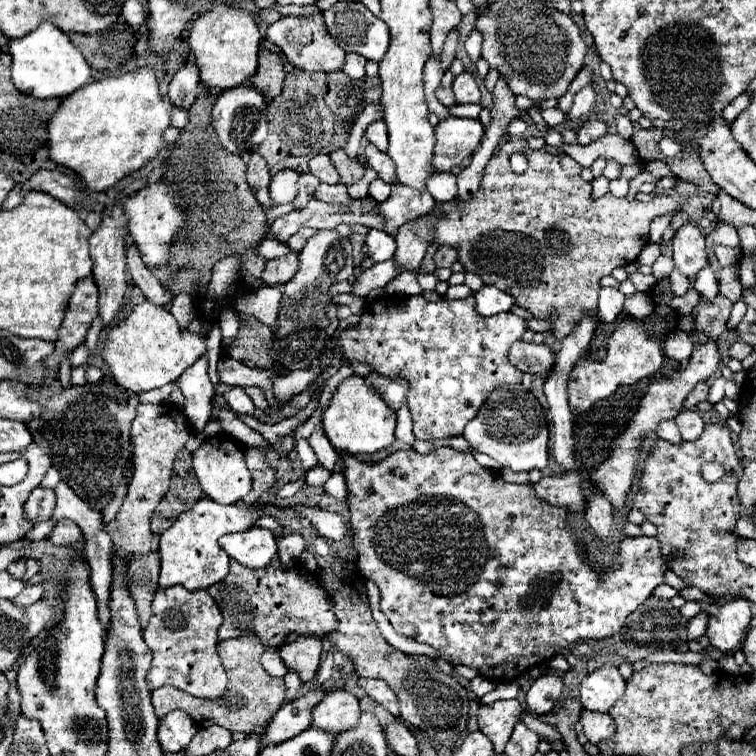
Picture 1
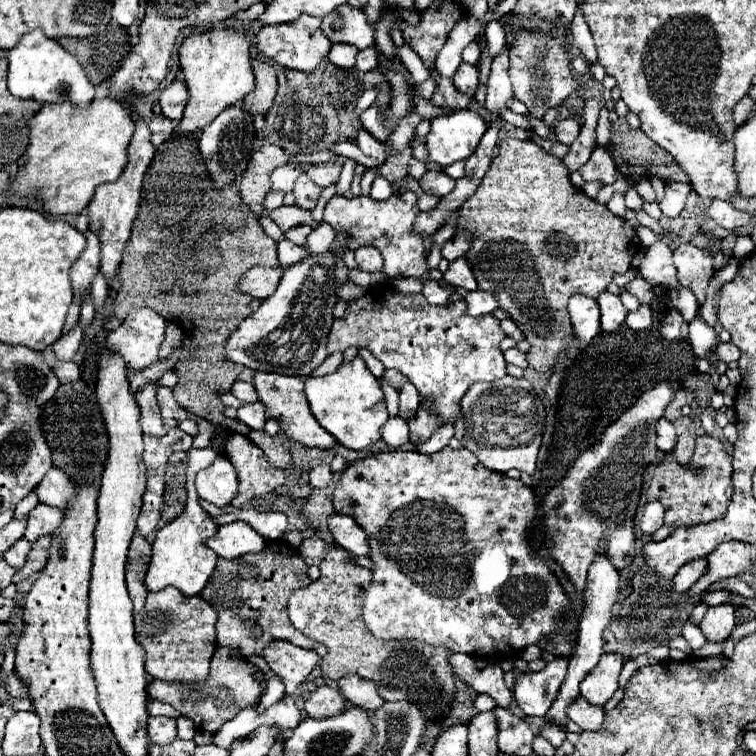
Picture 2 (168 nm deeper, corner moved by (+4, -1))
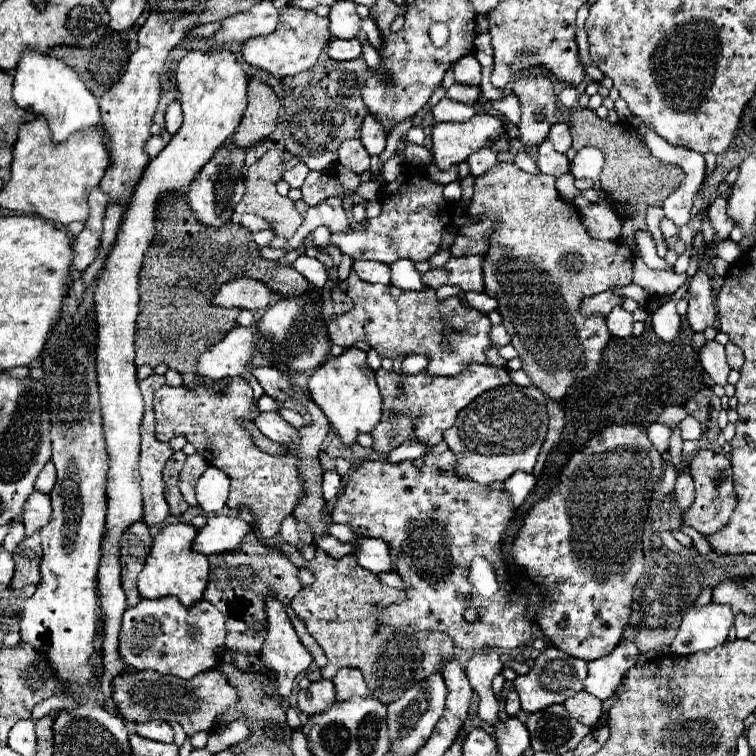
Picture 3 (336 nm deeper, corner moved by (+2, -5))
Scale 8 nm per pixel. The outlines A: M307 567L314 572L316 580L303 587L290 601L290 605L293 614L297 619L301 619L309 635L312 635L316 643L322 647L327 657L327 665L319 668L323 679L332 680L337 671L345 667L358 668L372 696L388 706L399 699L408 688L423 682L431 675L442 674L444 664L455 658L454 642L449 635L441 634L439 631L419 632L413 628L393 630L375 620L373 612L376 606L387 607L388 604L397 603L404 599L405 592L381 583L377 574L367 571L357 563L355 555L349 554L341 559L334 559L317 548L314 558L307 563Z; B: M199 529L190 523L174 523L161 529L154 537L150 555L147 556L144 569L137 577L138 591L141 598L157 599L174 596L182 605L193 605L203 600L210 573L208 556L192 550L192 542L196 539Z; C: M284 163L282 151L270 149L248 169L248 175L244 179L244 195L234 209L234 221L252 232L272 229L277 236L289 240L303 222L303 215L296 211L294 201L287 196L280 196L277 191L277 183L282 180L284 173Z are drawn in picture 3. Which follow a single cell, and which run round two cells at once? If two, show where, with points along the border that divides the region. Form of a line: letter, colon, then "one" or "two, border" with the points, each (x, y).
A: one
B: one
C: two, border (236, 216), (246, 212), (255, 213), (270, 222), (273, 225), (272, 228)

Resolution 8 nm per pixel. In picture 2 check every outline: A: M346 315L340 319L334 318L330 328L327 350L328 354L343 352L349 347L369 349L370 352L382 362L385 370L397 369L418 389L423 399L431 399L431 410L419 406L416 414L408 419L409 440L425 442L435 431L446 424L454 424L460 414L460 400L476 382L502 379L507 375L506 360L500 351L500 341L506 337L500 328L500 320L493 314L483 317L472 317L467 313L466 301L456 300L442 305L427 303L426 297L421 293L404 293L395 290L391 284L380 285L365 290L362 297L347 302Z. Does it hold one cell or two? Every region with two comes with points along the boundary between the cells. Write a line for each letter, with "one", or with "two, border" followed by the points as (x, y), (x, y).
A: one

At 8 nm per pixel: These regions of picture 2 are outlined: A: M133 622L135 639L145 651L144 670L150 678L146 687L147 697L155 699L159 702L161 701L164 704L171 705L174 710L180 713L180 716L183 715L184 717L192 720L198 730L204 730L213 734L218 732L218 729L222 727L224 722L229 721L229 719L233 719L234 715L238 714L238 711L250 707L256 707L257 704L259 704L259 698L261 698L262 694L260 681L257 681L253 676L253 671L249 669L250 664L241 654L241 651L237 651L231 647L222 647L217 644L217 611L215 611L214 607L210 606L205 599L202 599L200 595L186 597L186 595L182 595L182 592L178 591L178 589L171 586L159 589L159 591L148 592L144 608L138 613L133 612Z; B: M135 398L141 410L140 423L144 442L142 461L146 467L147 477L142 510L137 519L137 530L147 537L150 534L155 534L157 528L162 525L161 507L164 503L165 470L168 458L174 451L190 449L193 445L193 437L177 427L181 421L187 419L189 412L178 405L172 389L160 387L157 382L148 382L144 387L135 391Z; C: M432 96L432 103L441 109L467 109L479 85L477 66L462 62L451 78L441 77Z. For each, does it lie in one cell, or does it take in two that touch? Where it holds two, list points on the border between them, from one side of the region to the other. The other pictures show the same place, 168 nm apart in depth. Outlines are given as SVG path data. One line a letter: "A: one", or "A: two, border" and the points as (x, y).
A: two, border (219, 646), (213, 652), (206, 678), (201, 681), (150, 679)
B: two, border (158, 385), (156, 402), (161, 422), (165, 426), (176, 426)
C: two, border (451, 77), (451, 81), (463, 93), (473, 97)

